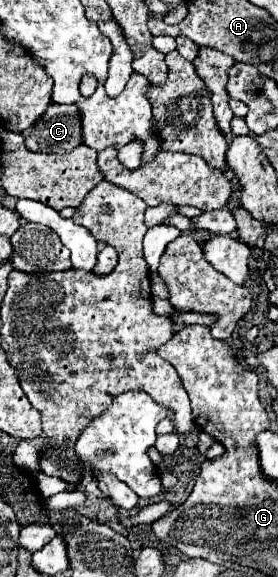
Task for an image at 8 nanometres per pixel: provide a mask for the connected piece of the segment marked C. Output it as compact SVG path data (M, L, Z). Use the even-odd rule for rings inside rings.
M49 104L45 114L23 132L25 144L33 152L65 154L83 144L81 112L77 104Z

